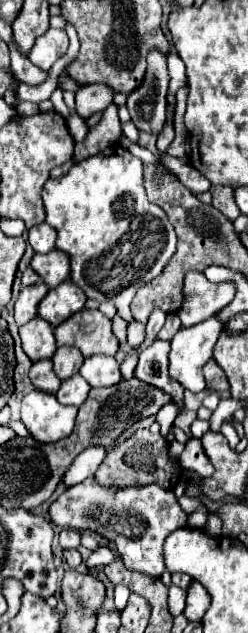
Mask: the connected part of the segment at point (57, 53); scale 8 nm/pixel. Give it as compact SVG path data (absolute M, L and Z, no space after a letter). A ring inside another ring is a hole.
M50 28L46 34L42 34L34 48L30 50L28 58L34 66L38 66L40 70L48 72L52 68L52 64L62 58L68 50L68 36L64 30L56 30L56 28Z

